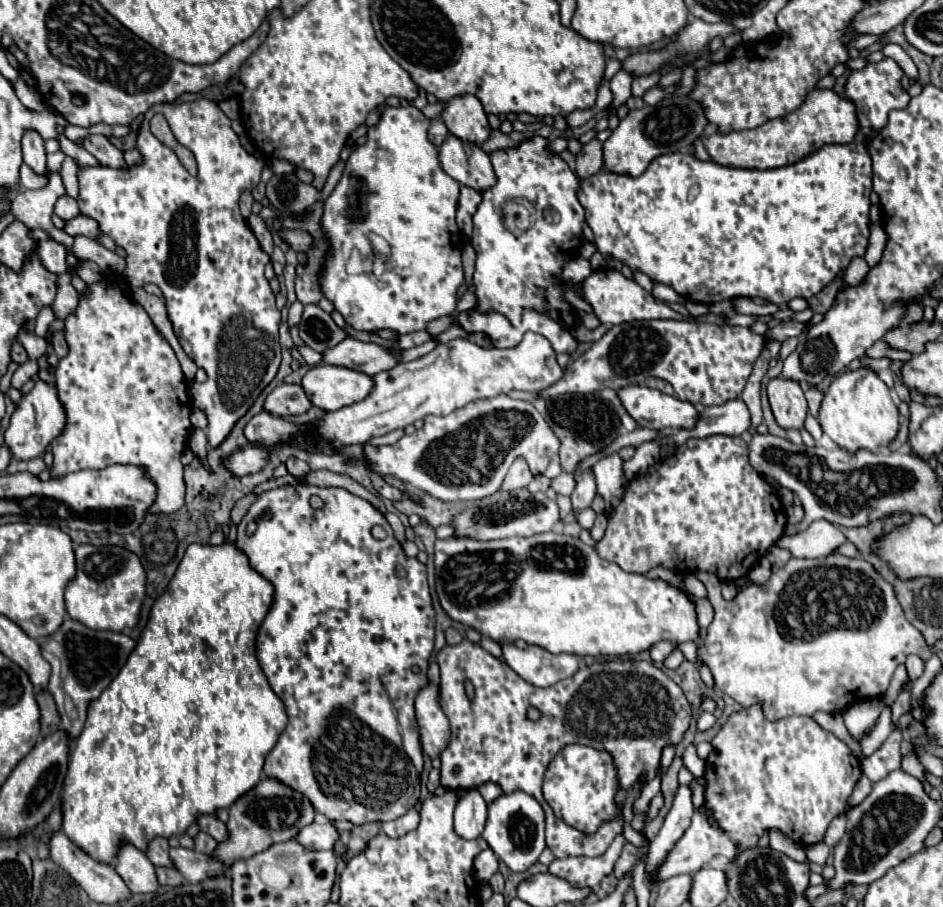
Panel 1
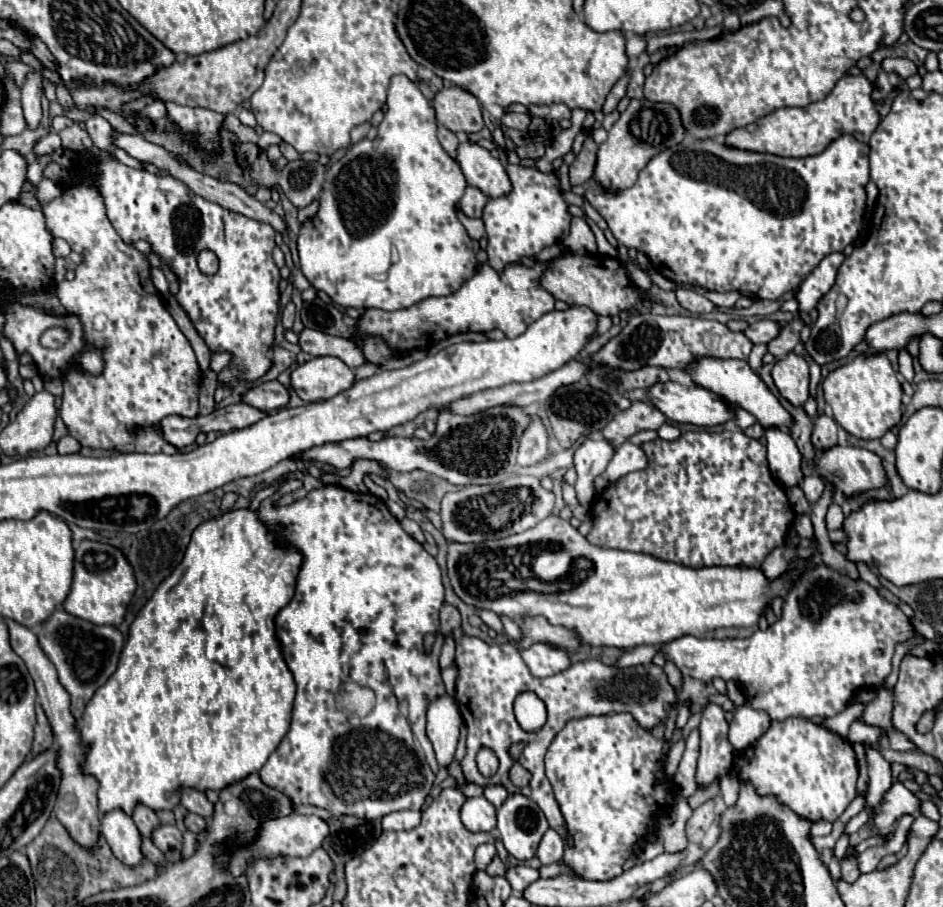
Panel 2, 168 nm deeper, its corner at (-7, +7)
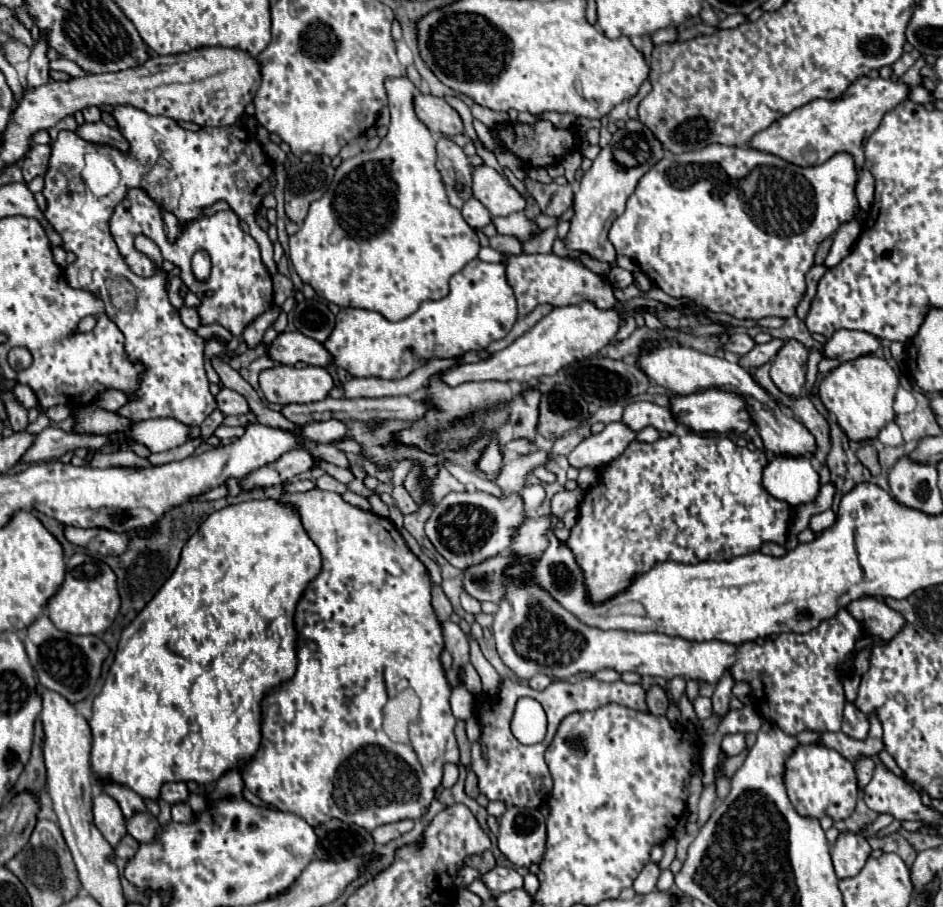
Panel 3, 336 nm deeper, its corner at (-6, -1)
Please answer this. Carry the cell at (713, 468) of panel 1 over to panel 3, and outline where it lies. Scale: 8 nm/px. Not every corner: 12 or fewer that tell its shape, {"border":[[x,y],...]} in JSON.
{"border":[[631,442],[565,542],[589,602],[785,544],[765,452]]}

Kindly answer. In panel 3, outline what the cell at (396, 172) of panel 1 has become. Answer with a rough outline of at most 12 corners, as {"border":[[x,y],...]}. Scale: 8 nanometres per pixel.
{"border":[[413,82],[289,238],[299,278],[397,322],[477,256]]}

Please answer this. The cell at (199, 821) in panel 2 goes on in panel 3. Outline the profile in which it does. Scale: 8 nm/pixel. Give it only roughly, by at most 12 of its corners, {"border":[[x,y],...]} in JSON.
{"border":[[187,802],[171,806],[175,822],[191,822],[193,812]]}

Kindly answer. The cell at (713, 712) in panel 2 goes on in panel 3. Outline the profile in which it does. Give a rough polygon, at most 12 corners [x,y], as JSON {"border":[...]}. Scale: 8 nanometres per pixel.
{"border":[[731,672],[721,676],[717,682],[713,710],[717,716],[727,714],[733,698],[731,688],[735,678]]}

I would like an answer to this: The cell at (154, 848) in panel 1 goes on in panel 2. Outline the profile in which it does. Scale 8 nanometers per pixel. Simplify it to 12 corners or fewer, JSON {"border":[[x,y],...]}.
{"border":[[136,806],[132,814],[144,838],[152,838],[160,826],[156,812]]}

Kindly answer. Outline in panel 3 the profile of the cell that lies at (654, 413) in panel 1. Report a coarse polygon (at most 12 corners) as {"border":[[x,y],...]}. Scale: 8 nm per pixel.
{"border":[[735,392],[673,396],[673,416],[693,432],[745,432],[747,402]]}

